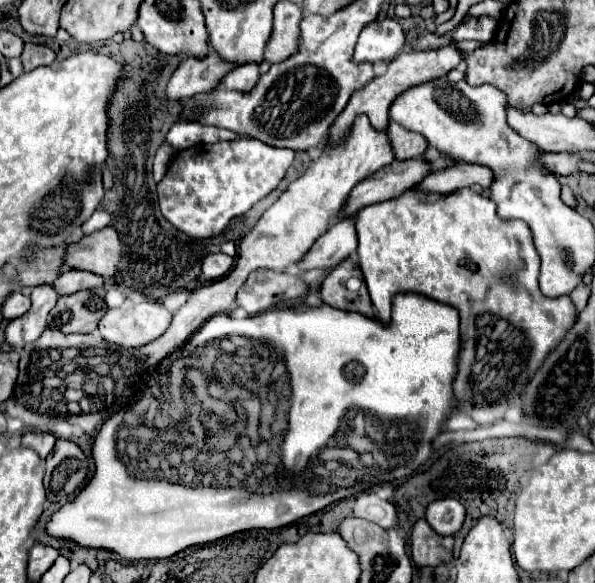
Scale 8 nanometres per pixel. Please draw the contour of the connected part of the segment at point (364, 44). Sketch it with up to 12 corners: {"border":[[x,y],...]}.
{"border":[[397,18],[365,24],[357,62],[389,62],[405,46]]}

